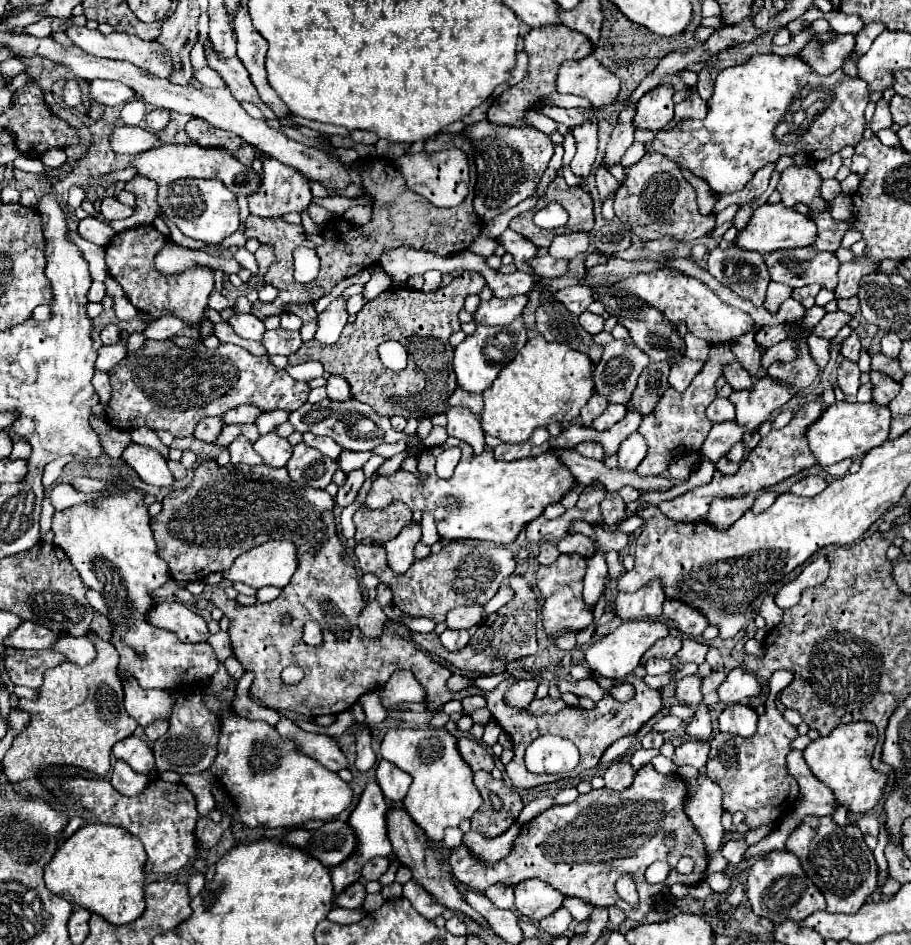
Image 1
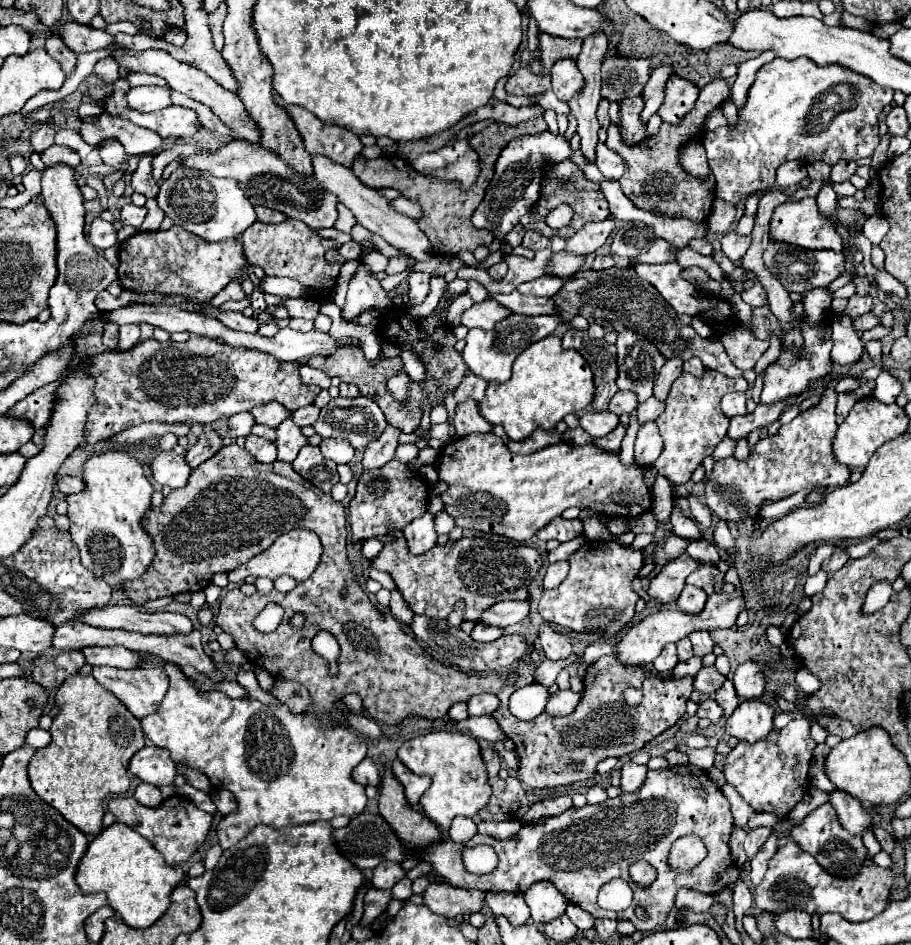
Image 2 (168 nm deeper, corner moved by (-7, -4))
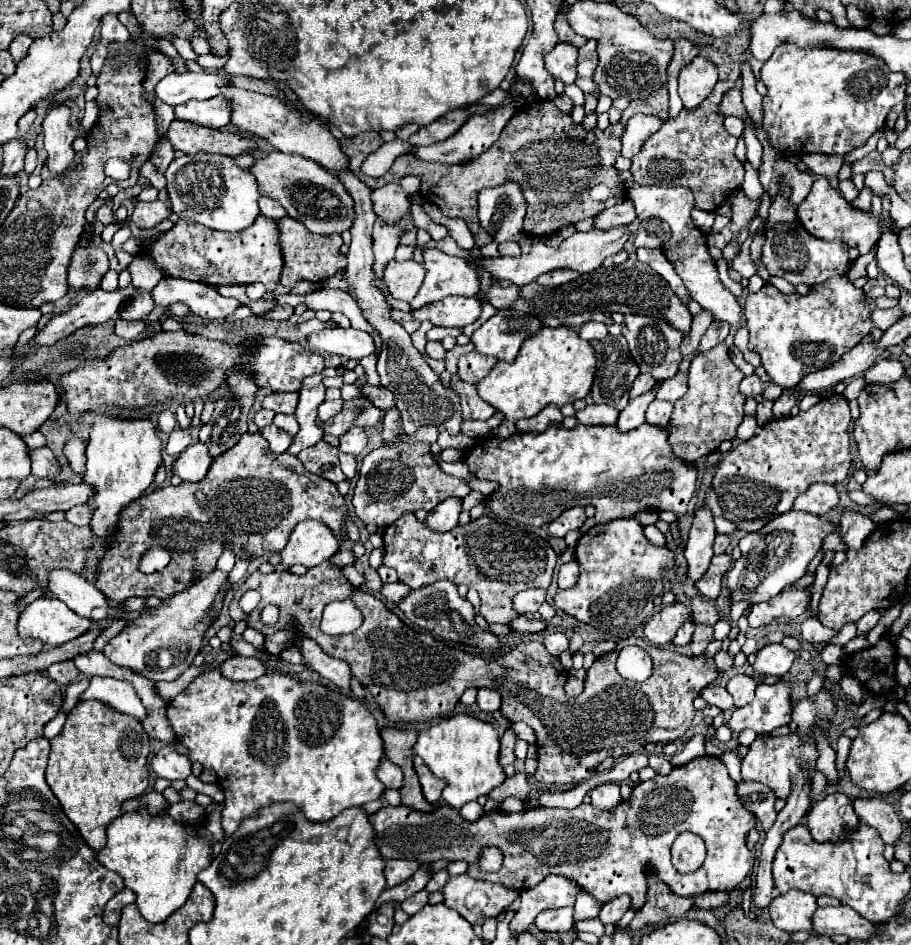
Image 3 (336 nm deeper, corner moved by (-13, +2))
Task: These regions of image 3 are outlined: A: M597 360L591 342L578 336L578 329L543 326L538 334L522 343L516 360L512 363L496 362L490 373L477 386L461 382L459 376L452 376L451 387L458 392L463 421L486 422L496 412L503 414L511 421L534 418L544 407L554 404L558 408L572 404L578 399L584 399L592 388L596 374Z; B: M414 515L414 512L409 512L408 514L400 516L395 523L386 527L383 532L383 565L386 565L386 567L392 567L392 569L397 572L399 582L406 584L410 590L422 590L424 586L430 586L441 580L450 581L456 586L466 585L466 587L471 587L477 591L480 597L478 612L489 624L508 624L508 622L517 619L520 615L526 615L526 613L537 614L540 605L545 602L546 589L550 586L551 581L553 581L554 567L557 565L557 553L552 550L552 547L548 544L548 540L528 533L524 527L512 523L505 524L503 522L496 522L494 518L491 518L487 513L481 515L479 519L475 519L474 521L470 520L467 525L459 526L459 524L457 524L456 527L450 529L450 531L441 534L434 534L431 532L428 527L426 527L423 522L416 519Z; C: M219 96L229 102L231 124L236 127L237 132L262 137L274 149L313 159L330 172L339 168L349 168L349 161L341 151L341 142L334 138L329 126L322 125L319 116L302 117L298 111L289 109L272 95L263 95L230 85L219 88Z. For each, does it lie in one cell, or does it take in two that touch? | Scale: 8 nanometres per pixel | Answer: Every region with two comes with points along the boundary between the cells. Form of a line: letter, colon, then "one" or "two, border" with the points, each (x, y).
A: two, border (477, 386), (476, 389), (479, 396), (496, 411)
B: two, border (545, 590), (540, 587), (522, 589), (510, 603), (511, 608), (518, 616)
C: one

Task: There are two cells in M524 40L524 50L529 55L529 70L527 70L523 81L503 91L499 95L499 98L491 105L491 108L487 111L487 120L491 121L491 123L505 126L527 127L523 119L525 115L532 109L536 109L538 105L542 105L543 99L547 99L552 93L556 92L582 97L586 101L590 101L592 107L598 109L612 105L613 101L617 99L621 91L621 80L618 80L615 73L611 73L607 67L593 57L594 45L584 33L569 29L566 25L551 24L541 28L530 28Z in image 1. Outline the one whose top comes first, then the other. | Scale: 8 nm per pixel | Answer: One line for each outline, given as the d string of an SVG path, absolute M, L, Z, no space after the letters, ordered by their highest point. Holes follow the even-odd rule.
M551 24L543 26L541 28L530 28L530 31L525 36L525 48L527 55L529 55L529 70L525 74L523 81L516 83L503 91L499 98L496 99L487 111L487 120L497 125L515 126L515 127L527 127L524 121L525 115L532 109L536 109L538 105L542 105L543 99L551 96L552 93L557 92L557 72L564 61L581 60L588 55L593 54L594 45L590 42L590 39L584 35L584 33L576 32L573 29L569 29L566 25Z
M593 55L564 61L556 83L558 93L582 97L598 109L612 105L621 91L621 80Z

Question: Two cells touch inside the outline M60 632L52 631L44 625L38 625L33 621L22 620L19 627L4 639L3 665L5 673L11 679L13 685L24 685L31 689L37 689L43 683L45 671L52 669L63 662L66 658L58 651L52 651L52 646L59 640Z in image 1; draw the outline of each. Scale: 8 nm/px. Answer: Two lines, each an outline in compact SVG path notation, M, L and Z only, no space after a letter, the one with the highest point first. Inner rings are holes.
M22 620L19 627L4 639L3 647L25 650L44 650L52 648L59 640L60 632L52 631L44 625Z
M6 647L4 650L3 665L11 683L31 689L42 685L45 671L66 660L65 656L58 651L52 651L52 648L25 650Z

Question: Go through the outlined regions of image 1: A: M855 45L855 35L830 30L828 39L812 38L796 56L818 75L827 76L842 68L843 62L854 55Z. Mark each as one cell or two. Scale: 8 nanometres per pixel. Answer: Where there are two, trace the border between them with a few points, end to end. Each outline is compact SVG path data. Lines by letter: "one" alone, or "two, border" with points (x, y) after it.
A: one

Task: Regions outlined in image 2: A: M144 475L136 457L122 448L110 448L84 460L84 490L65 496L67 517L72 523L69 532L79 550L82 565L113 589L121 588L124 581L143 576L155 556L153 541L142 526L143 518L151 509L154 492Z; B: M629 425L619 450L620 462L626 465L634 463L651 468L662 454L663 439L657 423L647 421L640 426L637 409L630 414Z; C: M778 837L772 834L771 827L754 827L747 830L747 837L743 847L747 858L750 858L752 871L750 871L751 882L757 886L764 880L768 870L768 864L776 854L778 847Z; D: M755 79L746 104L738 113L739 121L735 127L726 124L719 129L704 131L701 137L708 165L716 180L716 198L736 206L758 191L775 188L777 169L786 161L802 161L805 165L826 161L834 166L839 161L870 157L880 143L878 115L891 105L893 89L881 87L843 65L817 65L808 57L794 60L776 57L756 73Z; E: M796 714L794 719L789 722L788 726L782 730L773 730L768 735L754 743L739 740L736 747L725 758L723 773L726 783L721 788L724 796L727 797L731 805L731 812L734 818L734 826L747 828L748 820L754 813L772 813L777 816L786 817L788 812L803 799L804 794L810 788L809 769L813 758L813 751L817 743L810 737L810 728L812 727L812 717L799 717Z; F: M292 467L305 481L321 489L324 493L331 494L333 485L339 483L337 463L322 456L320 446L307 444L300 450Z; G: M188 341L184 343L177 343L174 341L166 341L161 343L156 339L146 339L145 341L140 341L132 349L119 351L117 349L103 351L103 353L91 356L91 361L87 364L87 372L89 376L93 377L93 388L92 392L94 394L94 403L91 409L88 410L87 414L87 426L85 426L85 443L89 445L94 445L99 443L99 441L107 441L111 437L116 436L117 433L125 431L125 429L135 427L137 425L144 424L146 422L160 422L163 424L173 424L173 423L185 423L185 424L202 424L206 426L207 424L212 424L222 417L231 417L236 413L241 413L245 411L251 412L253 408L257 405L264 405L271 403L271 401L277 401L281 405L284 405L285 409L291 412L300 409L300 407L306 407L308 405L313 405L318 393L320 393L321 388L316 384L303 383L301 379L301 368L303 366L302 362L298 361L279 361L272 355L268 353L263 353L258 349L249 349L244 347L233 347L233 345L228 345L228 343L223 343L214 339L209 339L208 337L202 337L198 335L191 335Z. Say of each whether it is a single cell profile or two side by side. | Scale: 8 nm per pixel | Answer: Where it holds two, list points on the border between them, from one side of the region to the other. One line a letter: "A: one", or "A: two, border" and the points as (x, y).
A: one
B: two, border (640, 426), (637, 429), (634, 440), (635, 462)
C: two, border (771, 834), (757, 849), (751, 860)
D: one
E: two, border (726, 782), (729, 782), (757, 811)
F: one
G: one

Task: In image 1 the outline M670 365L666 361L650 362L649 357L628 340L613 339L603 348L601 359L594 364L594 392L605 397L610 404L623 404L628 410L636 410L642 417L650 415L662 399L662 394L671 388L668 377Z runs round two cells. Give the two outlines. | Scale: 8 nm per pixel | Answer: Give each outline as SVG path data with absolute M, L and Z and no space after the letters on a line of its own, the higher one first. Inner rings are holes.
M614 338L603 348L601 359L594 364L594 392L605 397L610 404L628 404L638 377L649 363L649 357L631 338Z
M666 361L650 362L638 377L636 389L626 404L628 410L636 410L642 417L650 415L662 399L662 394L671 388L668 377L670 365Z

